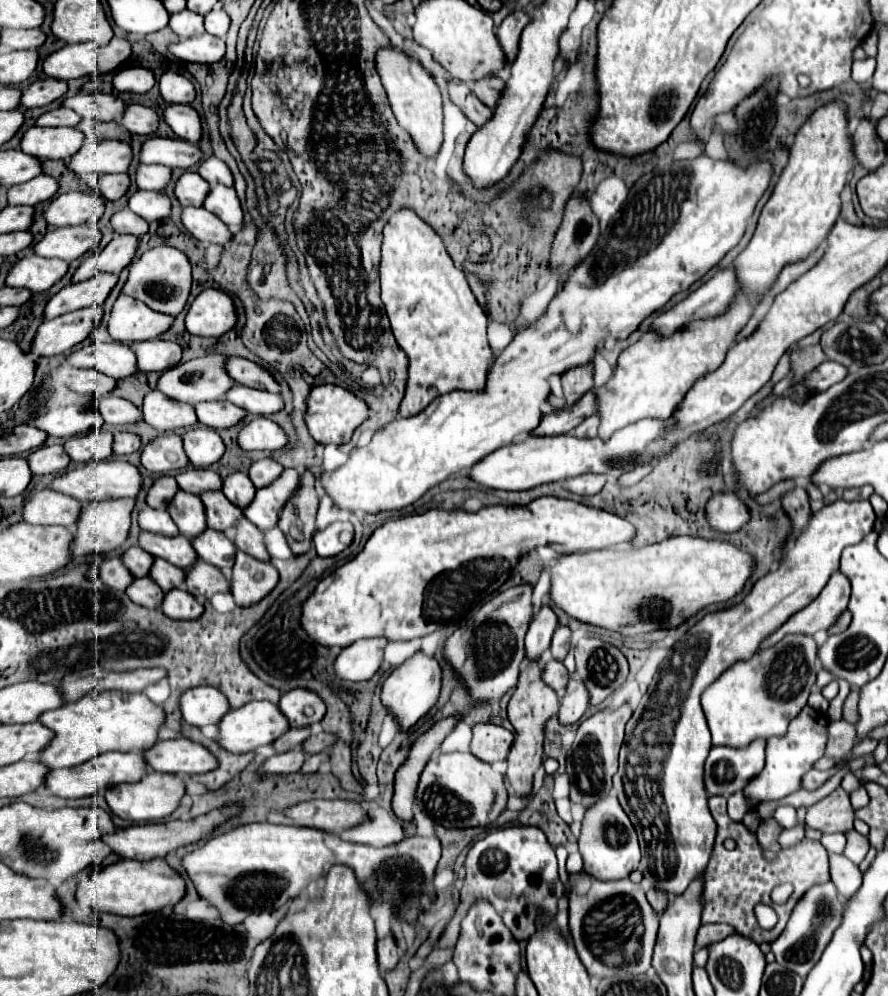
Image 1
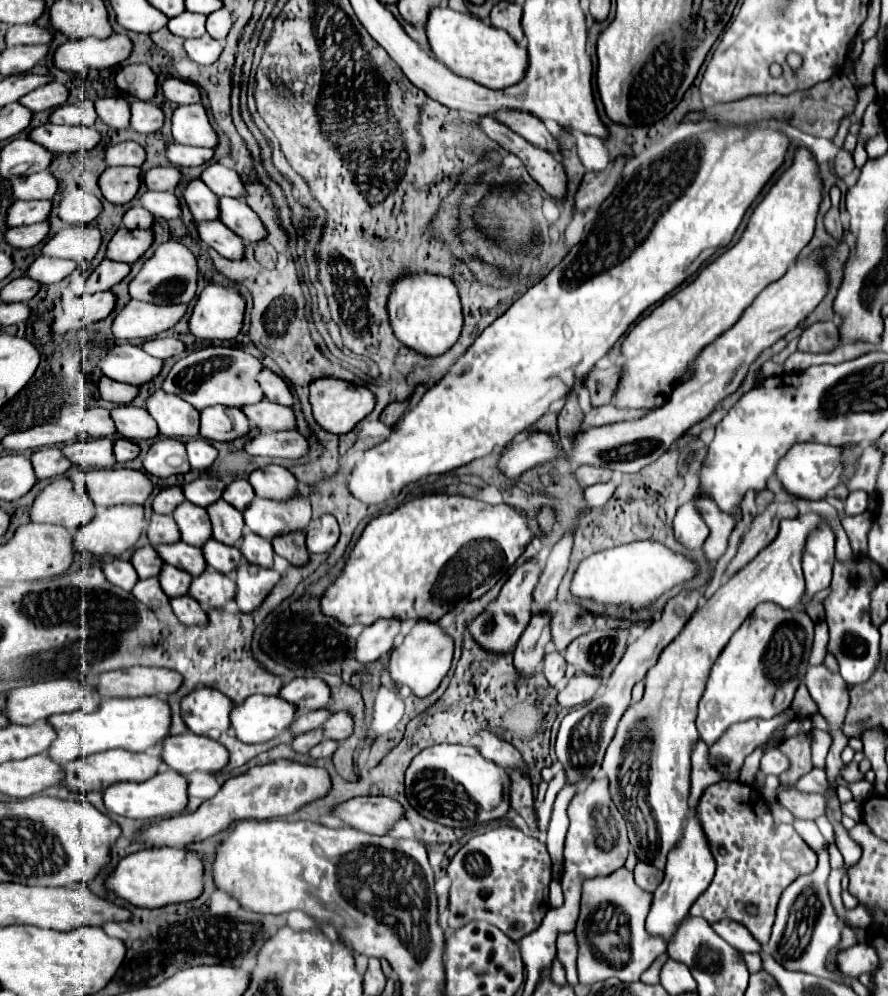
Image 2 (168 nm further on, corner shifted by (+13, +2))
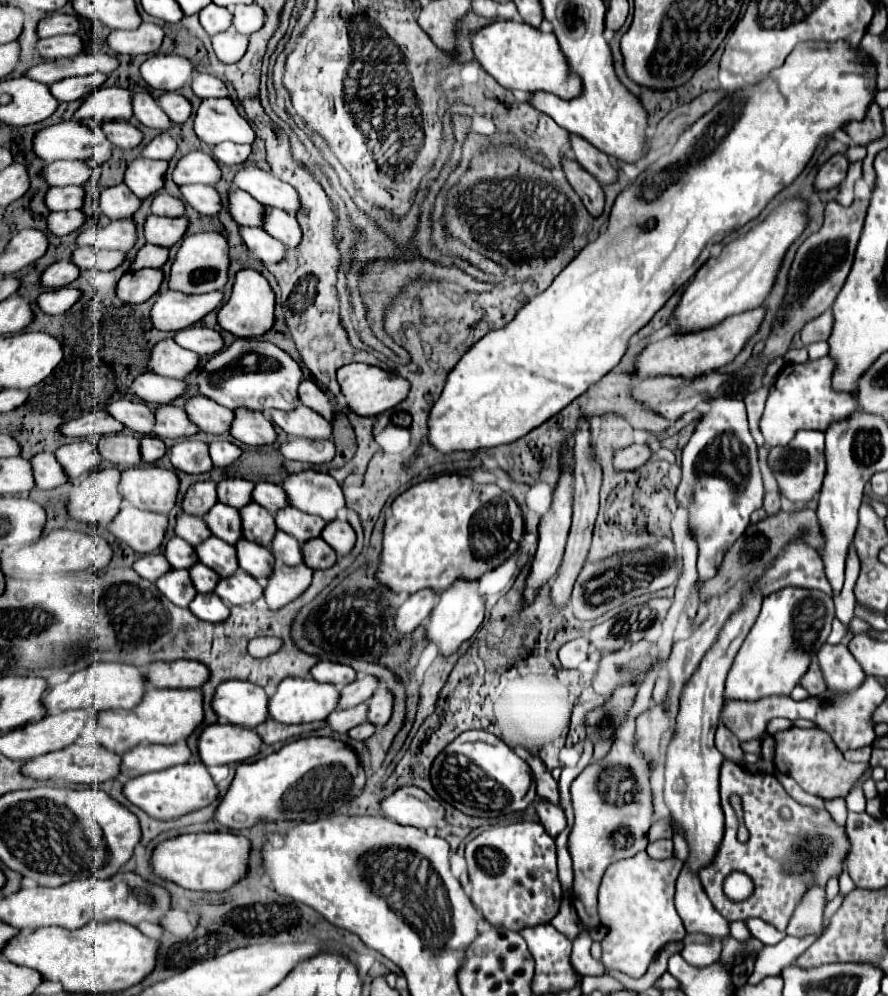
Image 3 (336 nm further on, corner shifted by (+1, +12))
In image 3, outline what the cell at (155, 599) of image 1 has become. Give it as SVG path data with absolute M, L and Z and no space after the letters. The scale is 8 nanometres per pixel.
M170 570L156 582L158 590L176 606L188 608L188 602L196 596L196 588L192 586L192 578L188 570Z

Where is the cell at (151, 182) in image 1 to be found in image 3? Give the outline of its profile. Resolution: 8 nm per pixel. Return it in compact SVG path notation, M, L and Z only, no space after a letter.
M190 152L184 158L180 158L178 166L174 168L172 178L178 186L184 186L184 184L210 184L210 186L214 186L222 178L222 172L220 172L218 162L210 154Z

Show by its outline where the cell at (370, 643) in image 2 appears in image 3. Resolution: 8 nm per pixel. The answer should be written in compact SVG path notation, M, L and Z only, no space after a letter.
M418 590L416 594L412 594L396 612L394 618L394 626L400 634L408 634L414 628L418 628L428 614L432 612L432 606L436 606L438 594L434 590Z

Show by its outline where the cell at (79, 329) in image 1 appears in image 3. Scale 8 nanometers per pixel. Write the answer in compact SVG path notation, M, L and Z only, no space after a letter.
M144 268L144 270L130 270L118 282L118 296L122 302L128 304L142 304L150 300L162 286L164 272L162 268Z

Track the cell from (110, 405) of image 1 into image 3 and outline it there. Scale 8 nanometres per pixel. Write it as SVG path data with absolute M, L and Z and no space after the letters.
M166 404L156 410L156 430L154 434L158 438L188 438L198 434L196 424L184 414L182 406Z

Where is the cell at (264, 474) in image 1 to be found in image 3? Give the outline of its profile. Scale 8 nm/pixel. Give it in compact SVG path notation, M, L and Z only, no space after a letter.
M314 470L292 474L284 480L286 490L294 508L324 518L326 522L336 520L338 512L346 508L340 484L330 476Z

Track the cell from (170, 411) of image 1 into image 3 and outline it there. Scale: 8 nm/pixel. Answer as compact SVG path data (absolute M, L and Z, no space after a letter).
M206 396L188 398L184 410L200 426L202 432L216 434L216 436L228 434L228 430L232 426L232 418L234 418L232 410L228 410L228 408L212 402Z

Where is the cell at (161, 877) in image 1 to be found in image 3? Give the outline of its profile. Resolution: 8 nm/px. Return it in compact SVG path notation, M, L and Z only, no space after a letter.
M212 832L212 834L184 834L162 842L152 854L152 868L158 876L180 884L188 890L224 892L248 874L250 840L242 834Z

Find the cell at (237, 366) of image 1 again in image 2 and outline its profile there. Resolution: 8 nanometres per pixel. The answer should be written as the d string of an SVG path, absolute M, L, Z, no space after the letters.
M264 368L258 376L260 380L260 388L264 392L264 398L268 398L270 402L276 402L276 404L284 404L284 406L292 406L292 394L290 394L290 388L288 384L276 376L272 370Z

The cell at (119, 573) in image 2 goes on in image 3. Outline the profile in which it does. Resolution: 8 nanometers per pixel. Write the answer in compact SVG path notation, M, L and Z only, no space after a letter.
M154 552L154 554L146 554L142 556L136 564L134 564L134 570L150 580L150 582L156 582L156 578L160 578L160 574L166 574L166 570L170 570L172 566L168 566L166 558L162 552Z

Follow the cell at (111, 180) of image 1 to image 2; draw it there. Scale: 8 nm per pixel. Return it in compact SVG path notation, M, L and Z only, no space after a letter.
M106 168L98 180L102 196L112 204L130 202L140 184L140 168Z

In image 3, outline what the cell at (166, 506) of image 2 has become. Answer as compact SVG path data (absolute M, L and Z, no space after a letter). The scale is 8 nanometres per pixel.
M204 480L204 482L198 482L192 488L188 488L184 502L182 502L182 508L186 514L202 518L204 514L208 514L208 508L212 508L216 502L218 502L216 482Z

